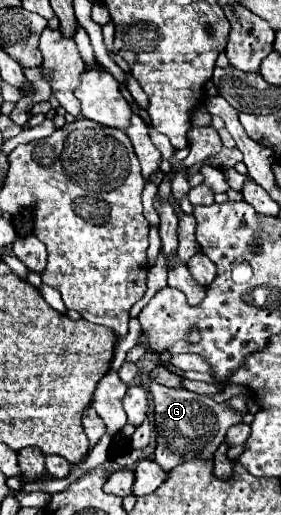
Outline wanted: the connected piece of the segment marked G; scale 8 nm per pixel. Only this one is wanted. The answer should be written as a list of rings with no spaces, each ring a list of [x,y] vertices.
[[[155,381],[149,383],[149,391],[155,405],[155,429],[157,449],[155,463],[163,471],[171,471],[175,465],[189,459],[213,459],[213,453],[223,443],[225,431],[241,421],[241,415],[223,403],[215,403],[209,395],[199,395],[187,389],[171,389]]]

